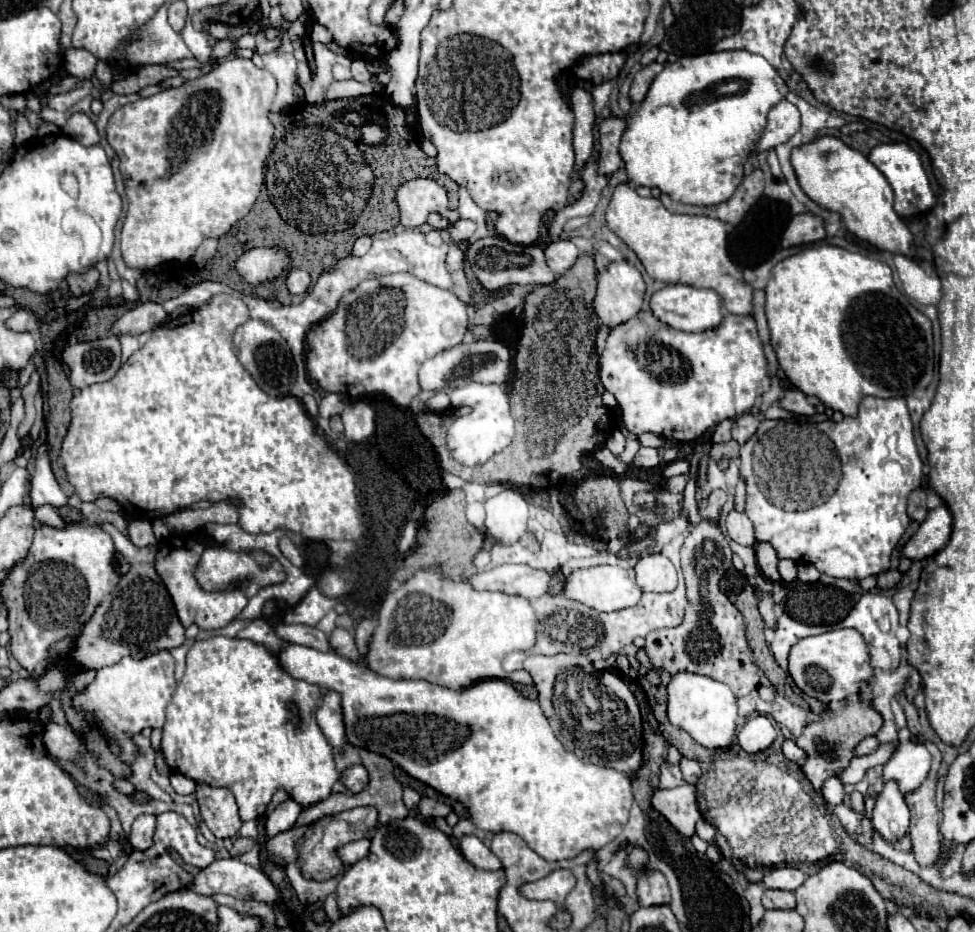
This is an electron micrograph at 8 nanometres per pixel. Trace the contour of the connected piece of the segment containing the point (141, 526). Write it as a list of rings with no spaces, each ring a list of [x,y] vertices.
[[[133,520],[129,524],[129,538],[135,546],[155,546],[157,538],[153,534],[149,520]]]

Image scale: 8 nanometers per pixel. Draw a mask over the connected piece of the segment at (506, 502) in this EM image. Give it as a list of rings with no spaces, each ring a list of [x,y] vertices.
[[[509,484],[486,485],[489,485],[489,499],[485,502],[485,528],[497,542],[513,544],[527,530],[531,499]]]

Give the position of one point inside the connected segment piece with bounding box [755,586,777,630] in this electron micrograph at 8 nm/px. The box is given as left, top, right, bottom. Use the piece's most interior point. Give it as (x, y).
(766, 603)

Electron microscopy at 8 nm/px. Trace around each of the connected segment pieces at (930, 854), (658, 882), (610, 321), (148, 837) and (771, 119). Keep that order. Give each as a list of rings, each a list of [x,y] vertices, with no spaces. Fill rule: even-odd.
[[[921,736],[911,738],[917,744],[925,744],[929,754],[933,756],[933,766],[925,782],[905,796],[905,802],[911,810],[911,840],[913,840],[913,854],[921,866],[935,864],[941,846],[939,846],[939,822],[941,814],[935,804],[935,790],[937,790],[937,770],[941,764],[941,752],[935,744],[923,740]]]
[[[647,870],[647,874],[643,874],[643,878],[639,878],[637,882],[637,900],[639,906],[643,908],[669,904],[671,894],[669,894],[667,878],[659,870]]]
[[[621,260],[611,262],[601,274],[599,274],[599,286],[595,296],[595,314],[603,324],[609,328],[627,322],[633,318],[645,298],[645,280],[641,272]]]
[[[141,814],[133,822],[133,830],[129,834],[129,842],[135,850],[147,850],[153,846],[153,834],[157,826],[157,816],[155,814]]]
[[[781,100],[777,106],[773,106],[767,114],[767,126],[765,126],[765,132],[761,134],[761,138],[755,142],[755,150],[753,154],[759,154],[759,152],[767,152],[783,142],[787,142],[801,126],[801,120],[799,120],[799,110],[787,102],[787,100]]]

